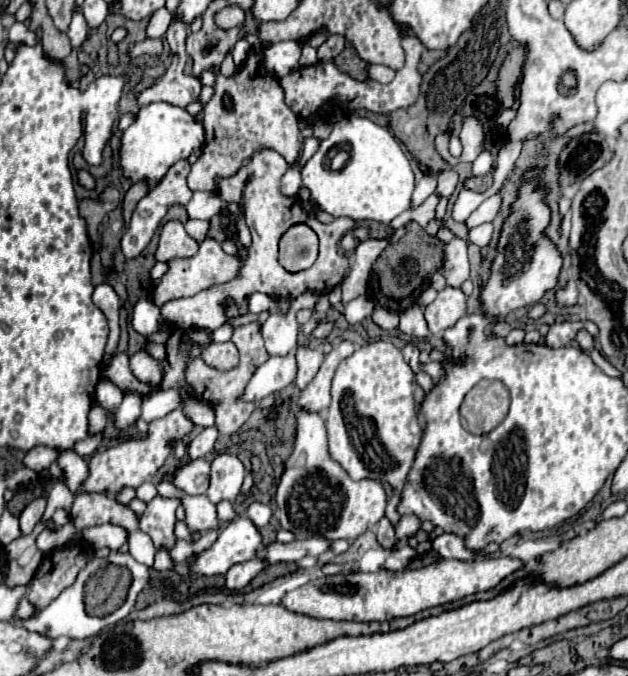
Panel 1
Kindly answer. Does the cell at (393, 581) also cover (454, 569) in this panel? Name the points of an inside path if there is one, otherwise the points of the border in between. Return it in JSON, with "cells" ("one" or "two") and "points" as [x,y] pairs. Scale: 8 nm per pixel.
{"cells":"one","points":[[424,577]]}

